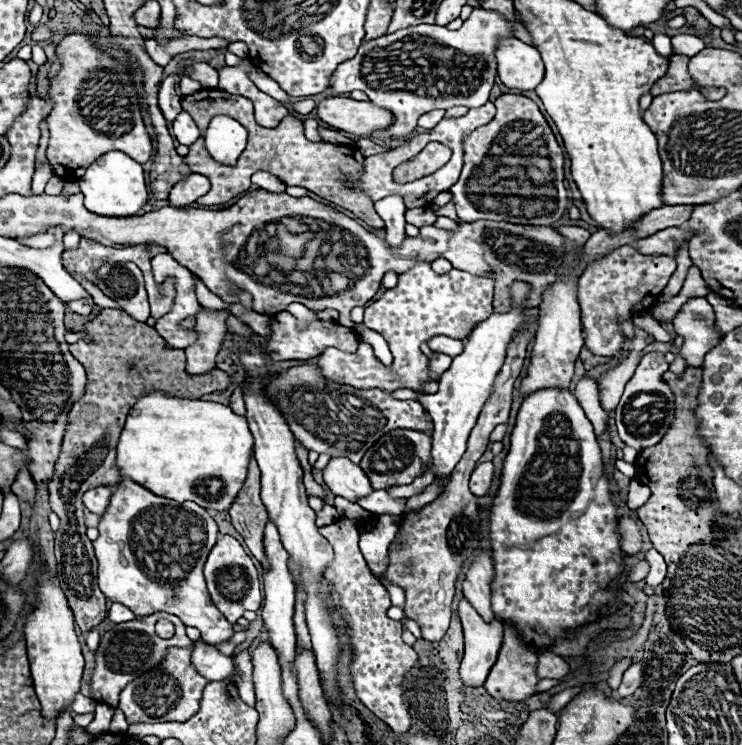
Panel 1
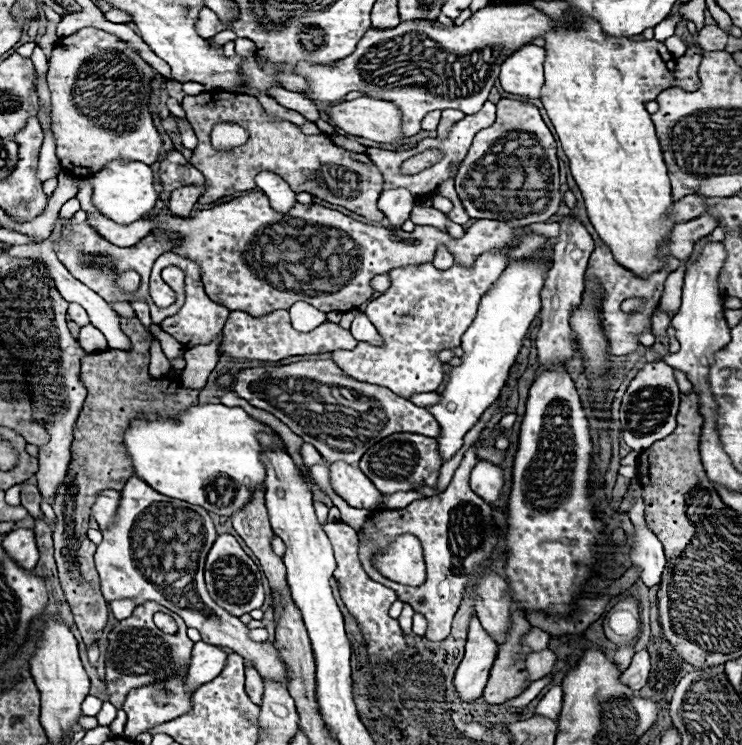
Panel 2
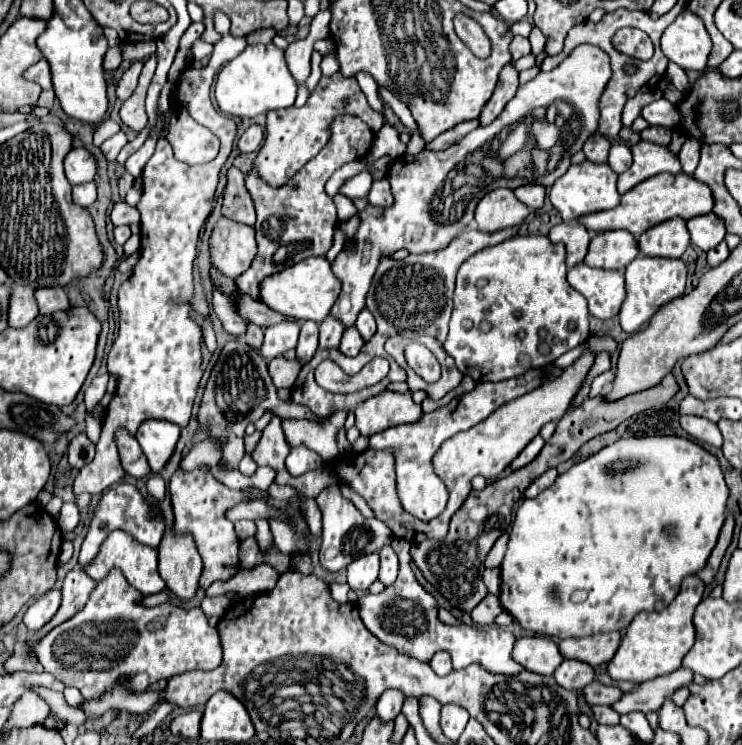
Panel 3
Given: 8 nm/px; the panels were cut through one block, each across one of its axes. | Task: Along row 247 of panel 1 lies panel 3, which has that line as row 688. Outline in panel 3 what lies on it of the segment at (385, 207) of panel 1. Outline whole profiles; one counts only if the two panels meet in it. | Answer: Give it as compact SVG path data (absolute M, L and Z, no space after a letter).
M396 688L392 690L386 690L380 698L378 698L378 704L376 704L376 714L380 716L382 722L388 722L388 720L394 720L400 710L402 710L402 704L404 704L404 698L402 692L398 692Z

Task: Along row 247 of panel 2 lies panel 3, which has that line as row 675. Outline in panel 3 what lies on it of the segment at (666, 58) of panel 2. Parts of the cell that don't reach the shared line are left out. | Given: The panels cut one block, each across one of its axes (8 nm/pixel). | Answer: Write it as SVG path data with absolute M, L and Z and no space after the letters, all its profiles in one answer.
M688 576L682 582L678 596L662 612L638 612L622 636L620 648L614 658L606 662L606 672L614 682L642 684L658 676L666 676L682 666L682 658L694 646L694 624L692 614L704 596L704 584L698 576Z

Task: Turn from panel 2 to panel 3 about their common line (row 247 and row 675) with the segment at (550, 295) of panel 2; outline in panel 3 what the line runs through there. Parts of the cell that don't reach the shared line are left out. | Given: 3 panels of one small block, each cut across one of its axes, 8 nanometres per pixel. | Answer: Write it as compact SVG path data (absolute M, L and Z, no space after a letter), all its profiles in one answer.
M564 660L556 668L554 678L566 690L582 690L586 684L590 684L594 680L594 668L586 662Z

